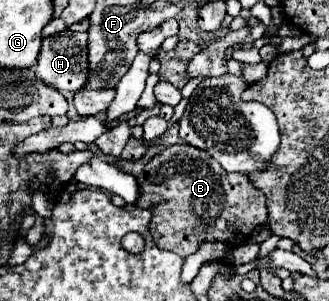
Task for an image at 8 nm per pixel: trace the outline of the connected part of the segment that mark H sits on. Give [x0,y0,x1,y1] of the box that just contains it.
[34,30,90,94]

